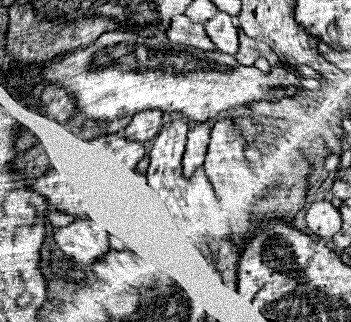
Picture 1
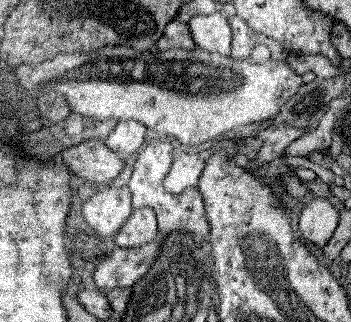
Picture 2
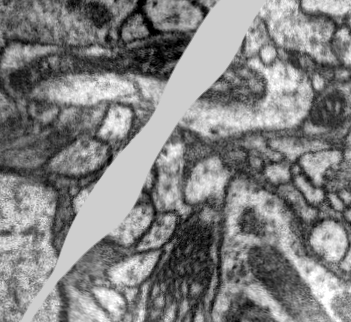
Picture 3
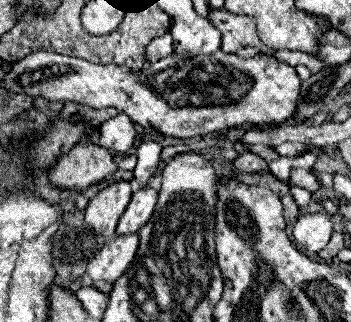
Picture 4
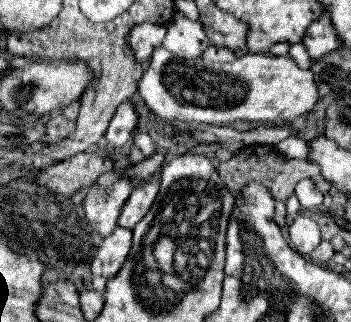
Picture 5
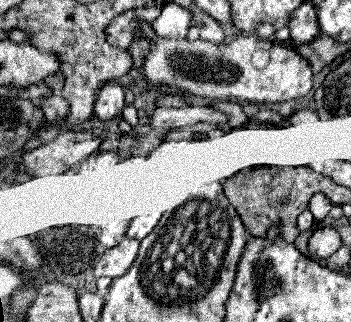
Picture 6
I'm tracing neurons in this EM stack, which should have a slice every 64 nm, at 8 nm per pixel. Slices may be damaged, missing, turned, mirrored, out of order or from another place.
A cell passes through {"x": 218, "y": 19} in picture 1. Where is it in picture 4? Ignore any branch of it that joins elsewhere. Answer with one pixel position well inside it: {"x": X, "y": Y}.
{"x": 192, "y": 36}

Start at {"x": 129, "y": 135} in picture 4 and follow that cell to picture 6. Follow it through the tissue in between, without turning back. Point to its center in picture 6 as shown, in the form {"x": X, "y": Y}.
{"x": 112, "y": 99}

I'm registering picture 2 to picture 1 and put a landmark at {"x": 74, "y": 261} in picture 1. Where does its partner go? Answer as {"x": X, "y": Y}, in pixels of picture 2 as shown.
{"x": 101, "y": 236}

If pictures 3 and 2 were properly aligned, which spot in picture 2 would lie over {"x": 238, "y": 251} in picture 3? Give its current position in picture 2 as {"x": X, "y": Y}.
{"x": 230, "y": 243}

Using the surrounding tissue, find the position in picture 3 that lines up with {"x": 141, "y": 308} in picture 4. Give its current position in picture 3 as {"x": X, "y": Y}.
{"x": 156, "y": 309}

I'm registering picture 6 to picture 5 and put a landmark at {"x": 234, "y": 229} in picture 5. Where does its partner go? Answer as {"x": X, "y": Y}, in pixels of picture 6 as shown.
{"x": 242, "y": 255}

